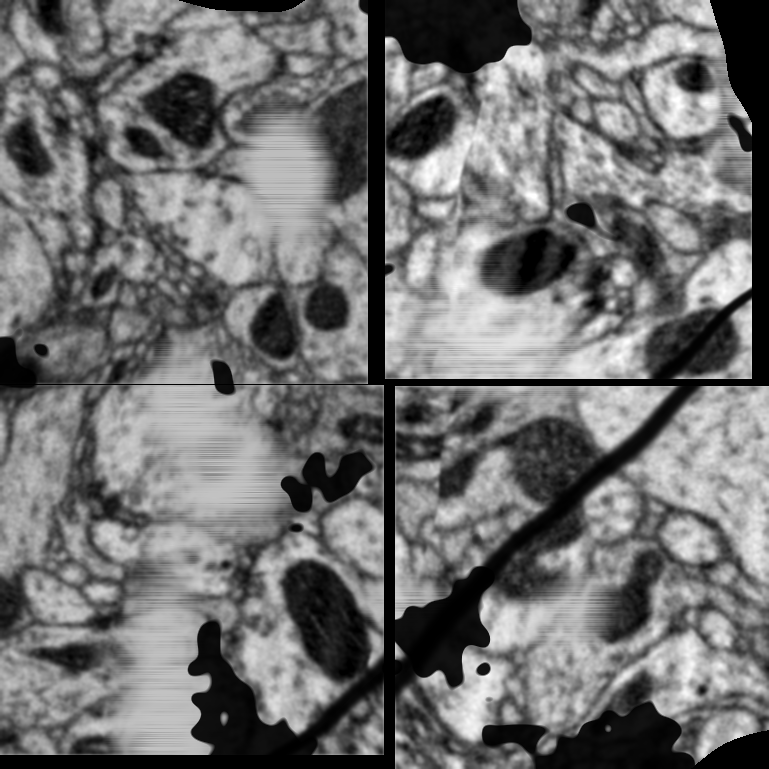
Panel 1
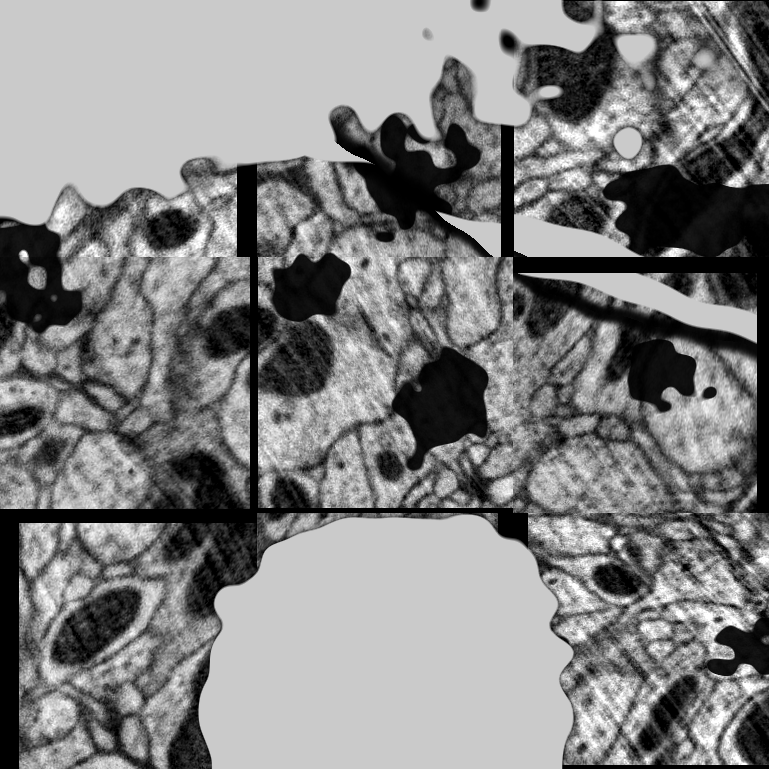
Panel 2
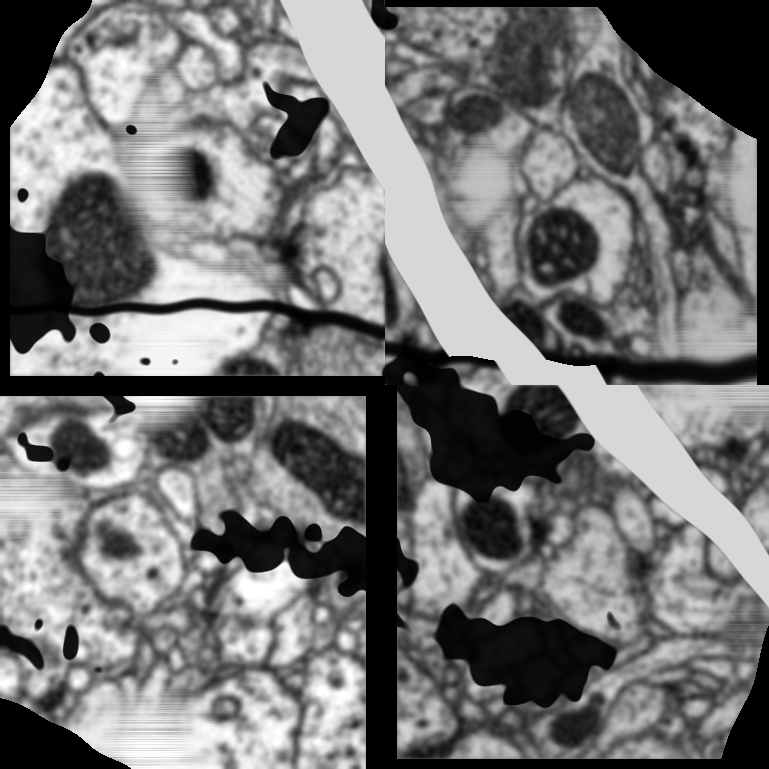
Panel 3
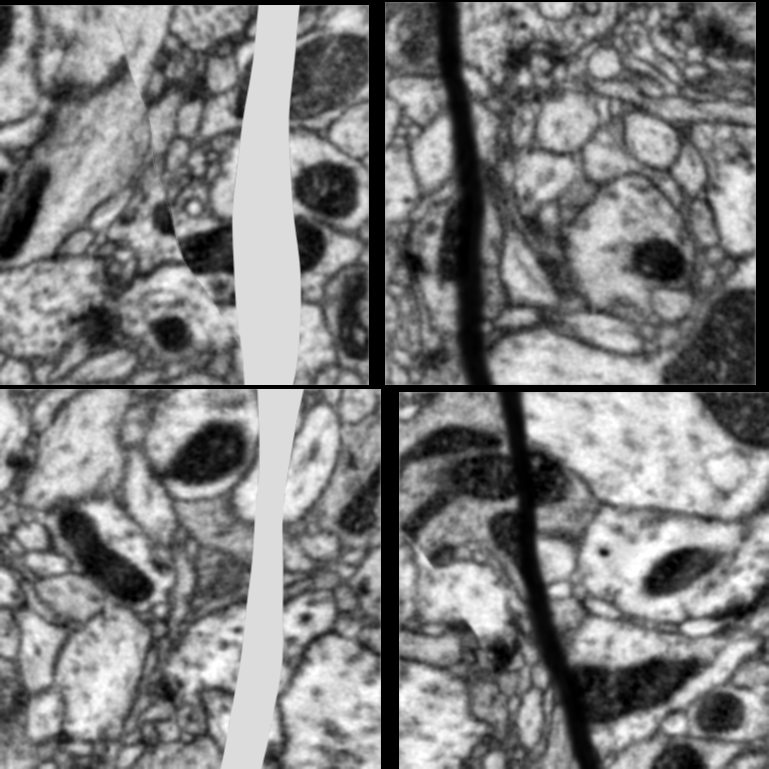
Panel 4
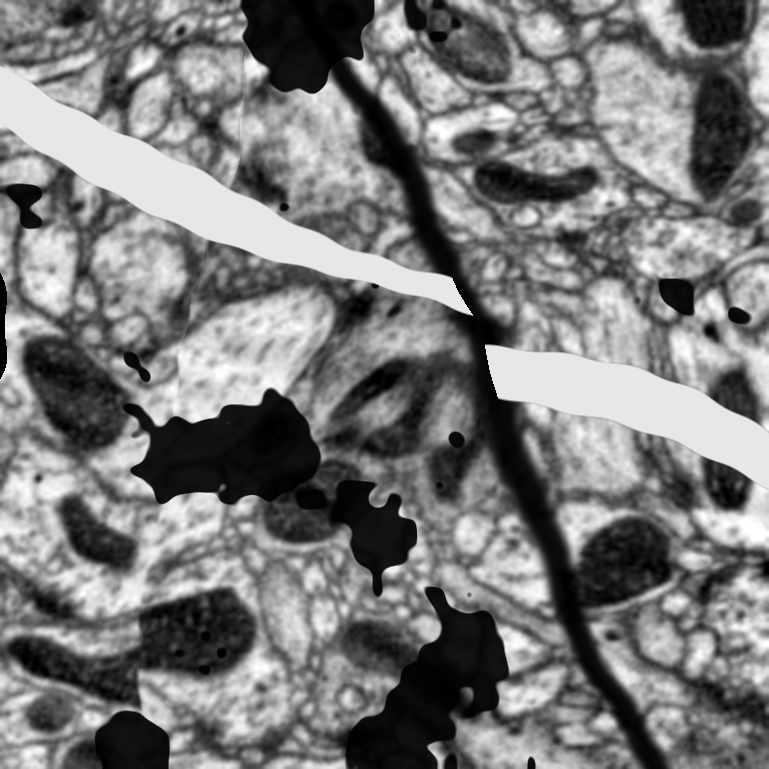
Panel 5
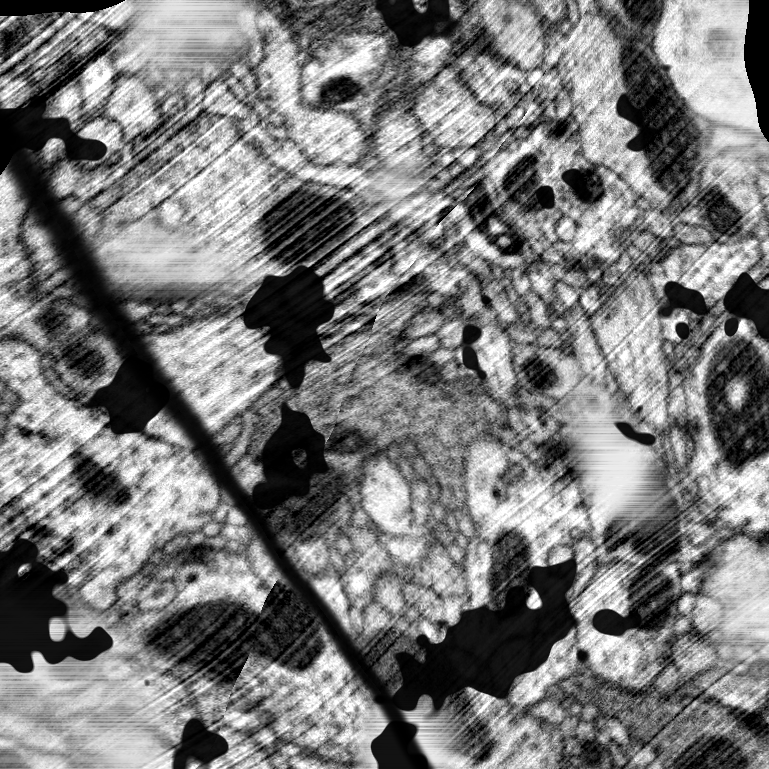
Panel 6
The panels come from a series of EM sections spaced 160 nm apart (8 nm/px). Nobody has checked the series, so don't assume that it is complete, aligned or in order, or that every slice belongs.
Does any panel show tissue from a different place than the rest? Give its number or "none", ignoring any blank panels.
2

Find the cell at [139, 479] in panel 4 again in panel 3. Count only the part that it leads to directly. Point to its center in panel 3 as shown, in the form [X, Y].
[498, 612]

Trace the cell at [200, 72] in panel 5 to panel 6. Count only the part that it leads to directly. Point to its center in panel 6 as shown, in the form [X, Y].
[131, 102]

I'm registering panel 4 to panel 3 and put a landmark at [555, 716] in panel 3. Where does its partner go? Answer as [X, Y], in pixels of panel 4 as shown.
[61, 617]

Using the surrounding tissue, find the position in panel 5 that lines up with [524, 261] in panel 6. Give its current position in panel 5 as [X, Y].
[502, 231]

